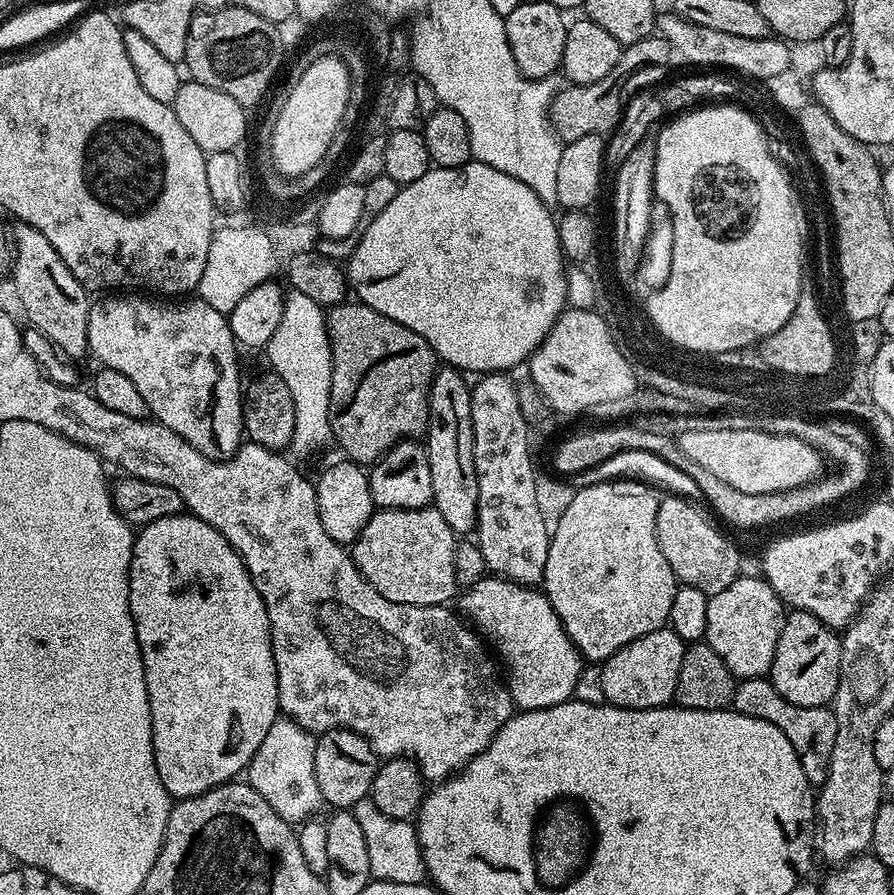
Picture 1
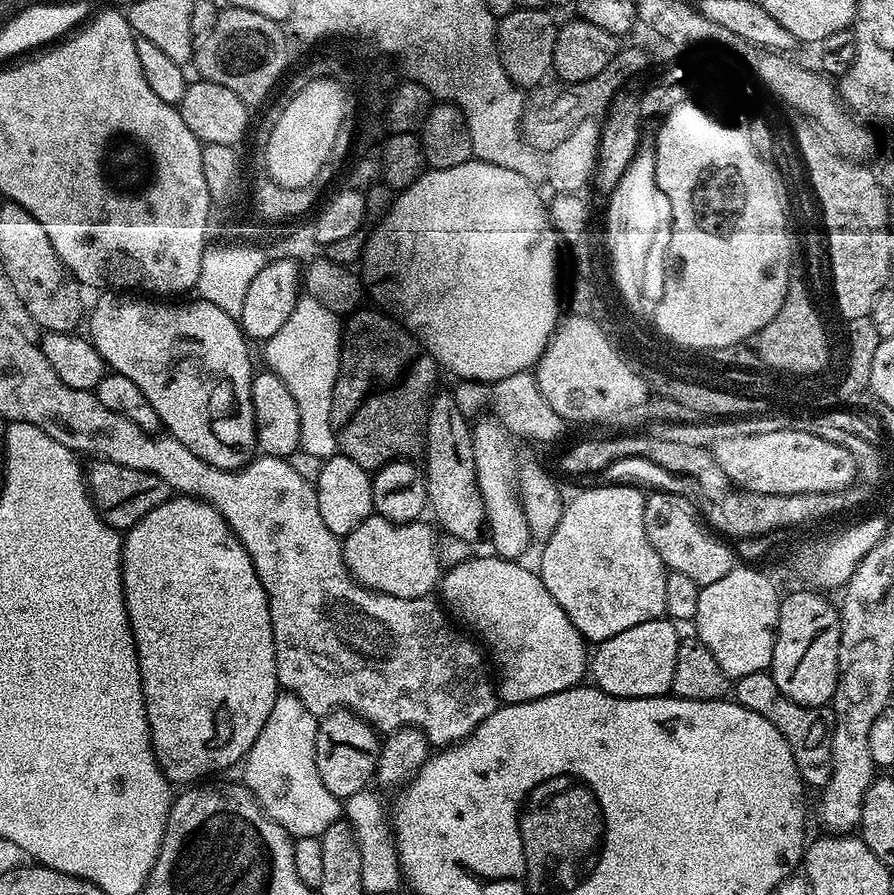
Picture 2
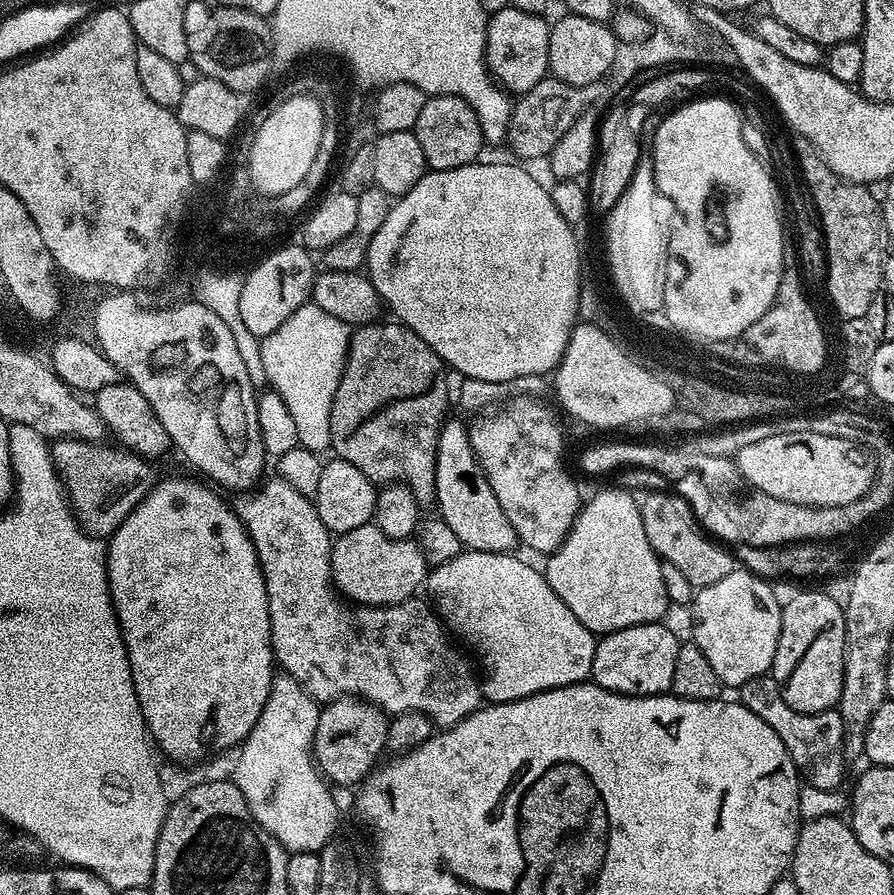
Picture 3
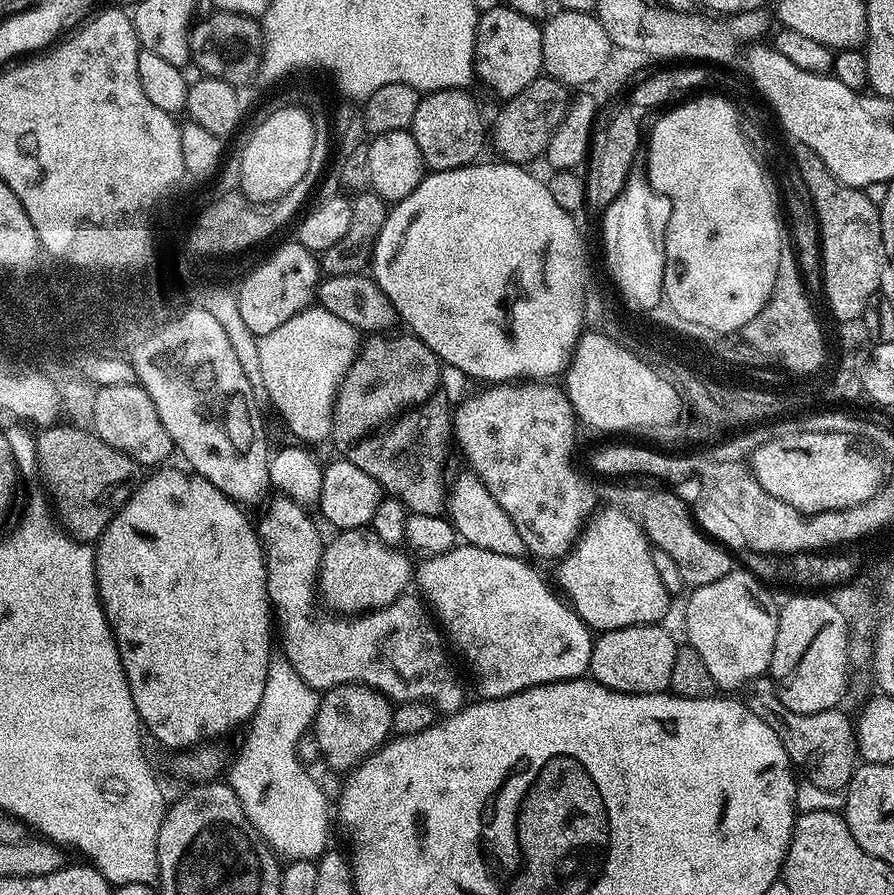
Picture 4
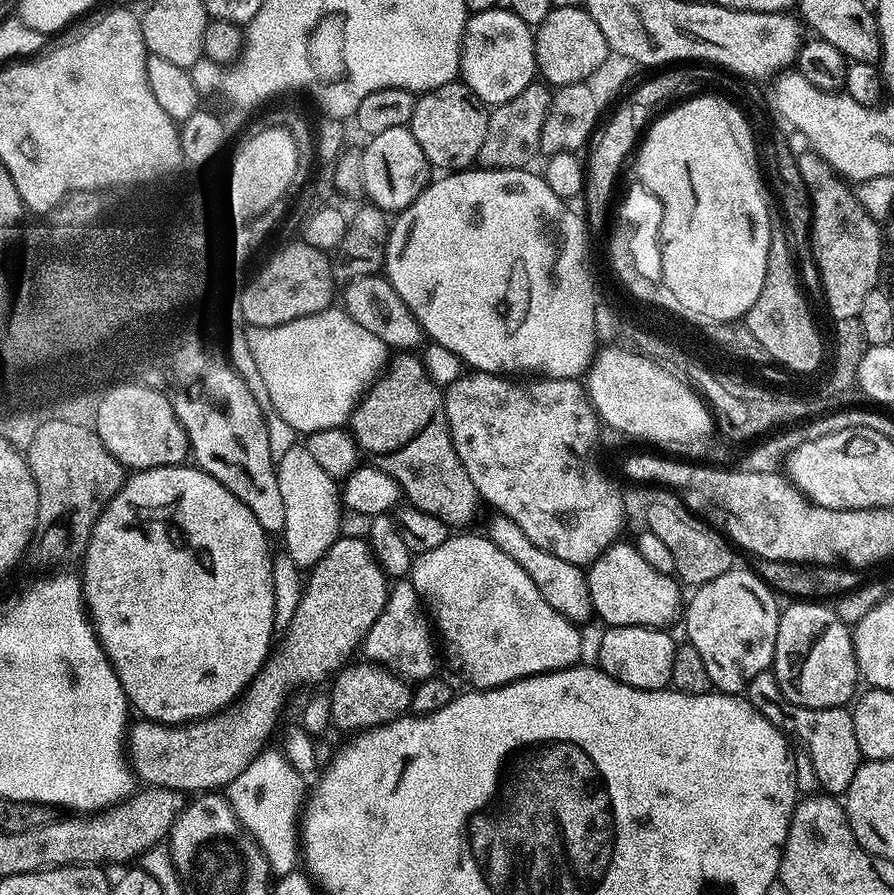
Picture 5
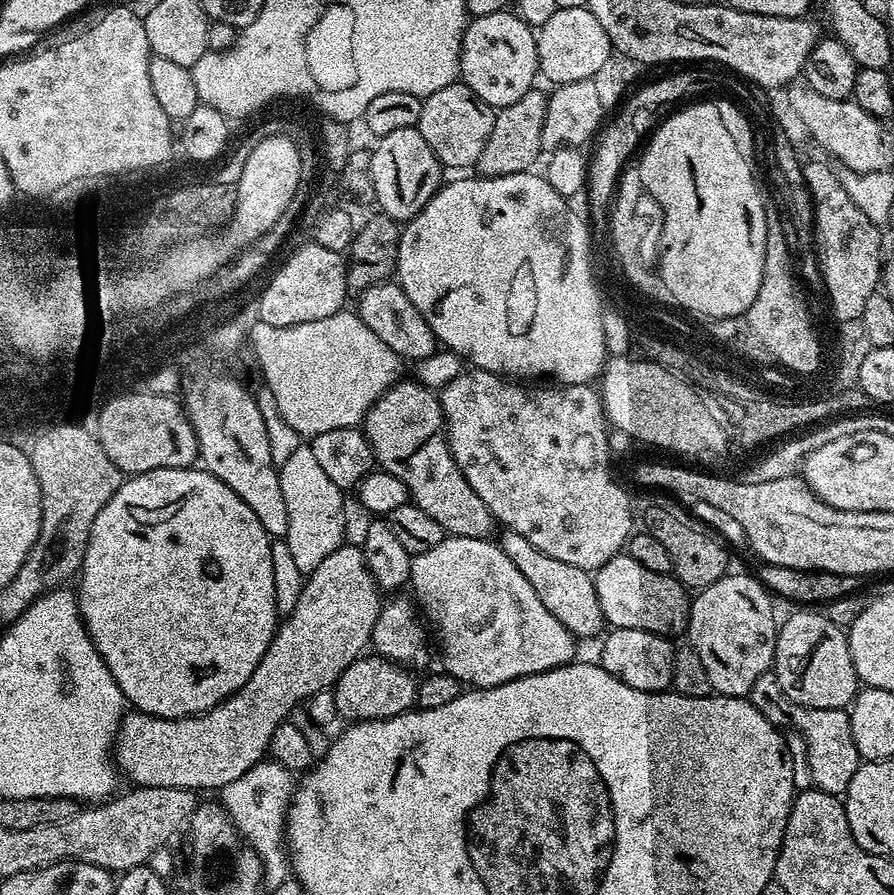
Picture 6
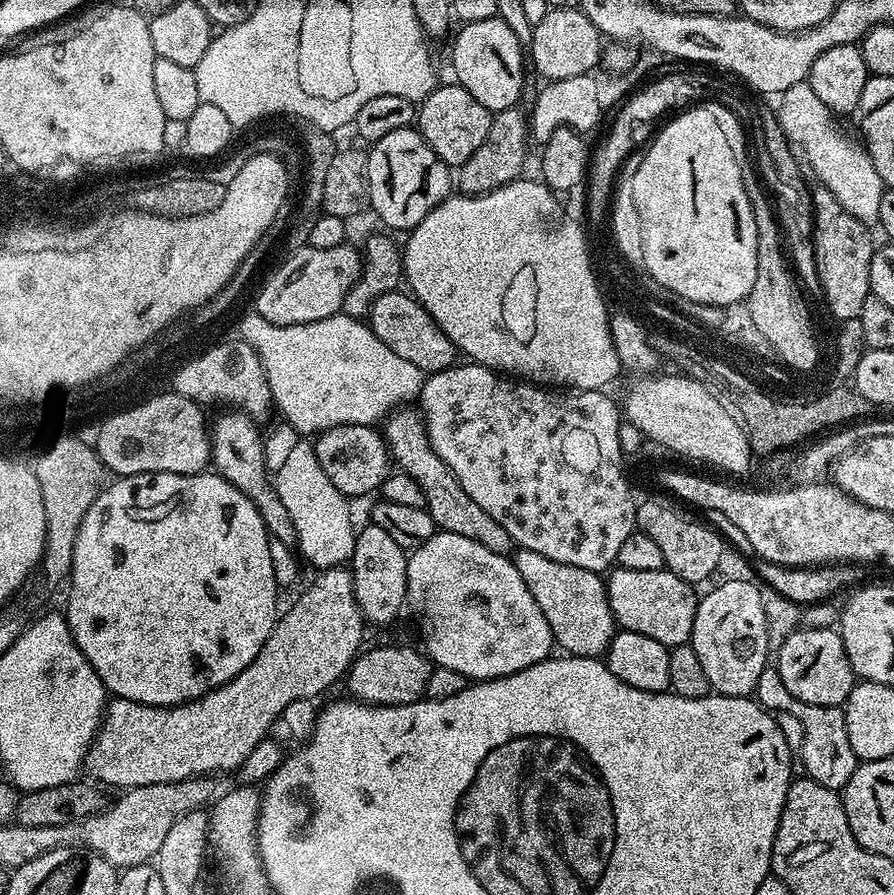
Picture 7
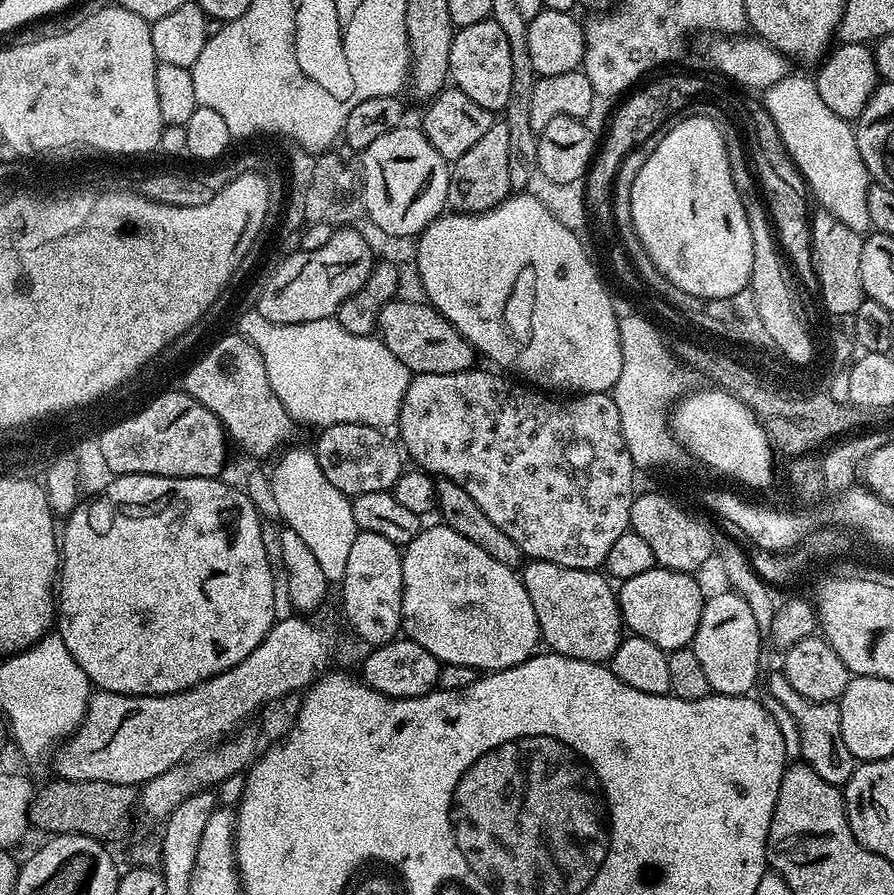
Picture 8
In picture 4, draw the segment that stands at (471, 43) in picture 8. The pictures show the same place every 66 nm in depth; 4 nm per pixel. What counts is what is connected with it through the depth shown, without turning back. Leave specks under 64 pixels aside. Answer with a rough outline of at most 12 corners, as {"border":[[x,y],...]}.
{"border":[[479,13],[474,72],[500,98],[541,75],[537,21]]}

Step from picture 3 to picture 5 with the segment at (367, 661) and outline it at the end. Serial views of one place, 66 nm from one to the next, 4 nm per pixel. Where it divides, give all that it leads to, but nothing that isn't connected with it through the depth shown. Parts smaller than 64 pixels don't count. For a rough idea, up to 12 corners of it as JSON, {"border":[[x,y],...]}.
{"border":[[411,579],[391,589],[363,659],[405,682],[433,679],[436,644]]}

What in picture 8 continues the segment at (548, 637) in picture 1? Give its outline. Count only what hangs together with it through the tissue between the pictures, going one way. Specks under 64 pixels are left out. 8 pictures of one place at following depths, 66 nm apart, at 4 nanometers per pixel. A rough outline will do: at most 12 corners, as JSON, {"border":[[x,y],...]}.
{"border":[[442,522],[403,549],[402,628],[441,664],[537,655],[517,569]]}

